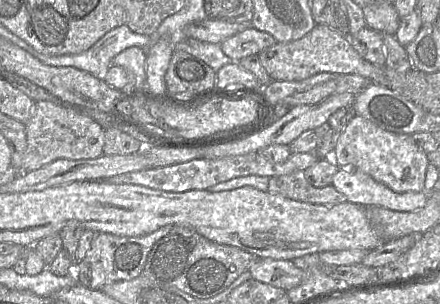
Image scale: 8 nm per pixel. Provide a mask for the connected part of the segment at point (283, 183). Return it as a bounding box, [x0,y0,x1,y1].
[268,171,347,205]

